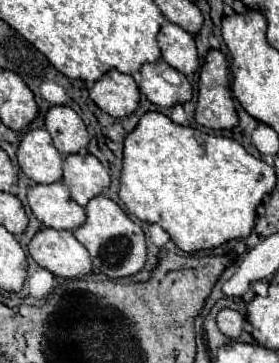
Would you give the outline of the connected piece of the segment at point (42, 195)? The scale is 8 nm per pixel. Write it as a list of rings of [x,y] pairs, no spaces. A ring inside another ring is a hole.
[[[55,182],[55,184],[47,184],[47,186],[35,184],[35,186],[29,188],[27,198],[29,198],[29,206],[31,206],[35,218],[37,218],[39,222],[43,222],[45,226],[49,226],[49,228],[75,232],[75,230],[85,222],[85,212],[83,212],[83,208],[69,196],[69,188],[67,188],[63,182]]]

